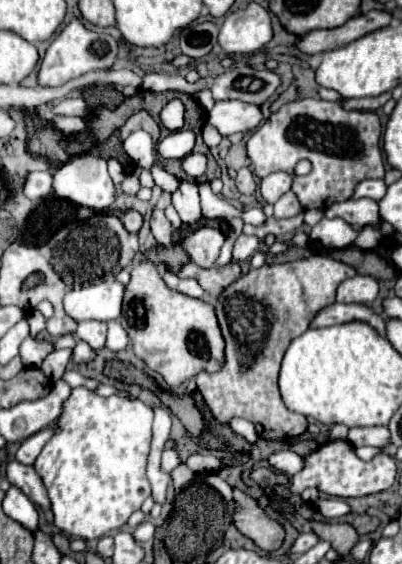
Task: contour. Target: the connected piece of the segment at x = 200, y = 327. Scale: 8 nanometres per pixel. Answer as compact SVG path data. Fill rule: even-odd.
M141 262L131 270L131 282L125 288L123 314L121 314L119 322L129 334L135 356L141 358L151 370L159 372L169 386L179 386L203 370L217 372L225 364L225 340L223 340L223 334L221 334L221 328L217 322L213 304L167 288L167 284L163 282L163 278L157 272L157 266L153 262Z

